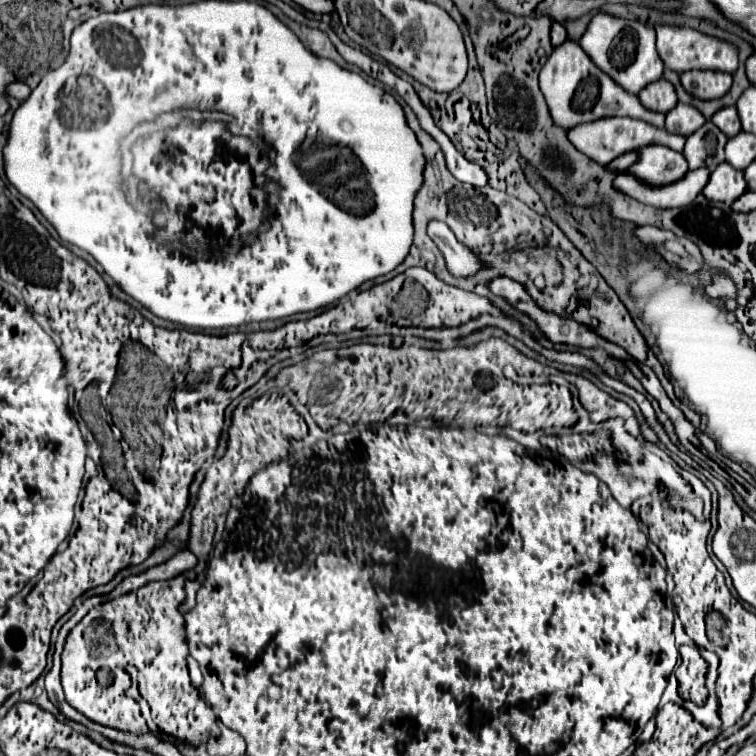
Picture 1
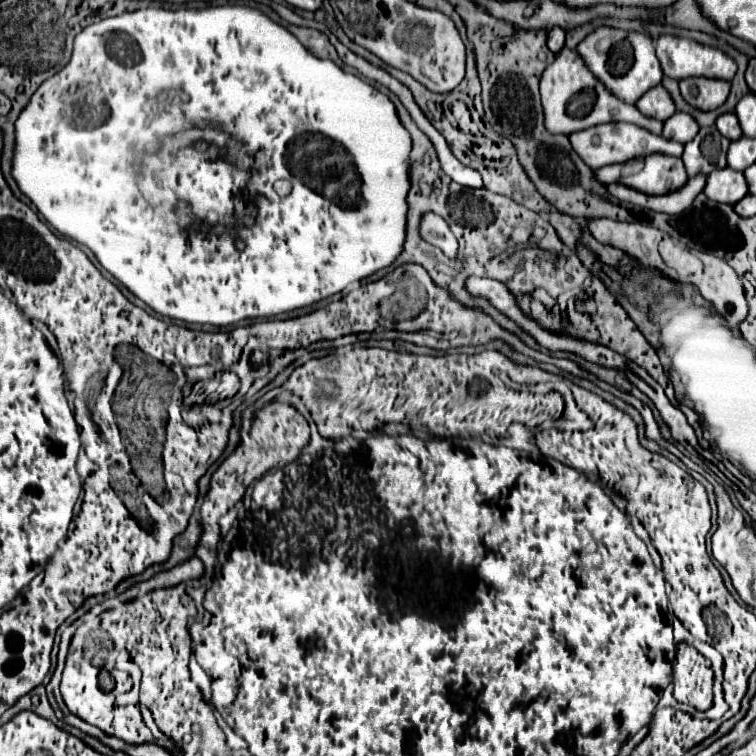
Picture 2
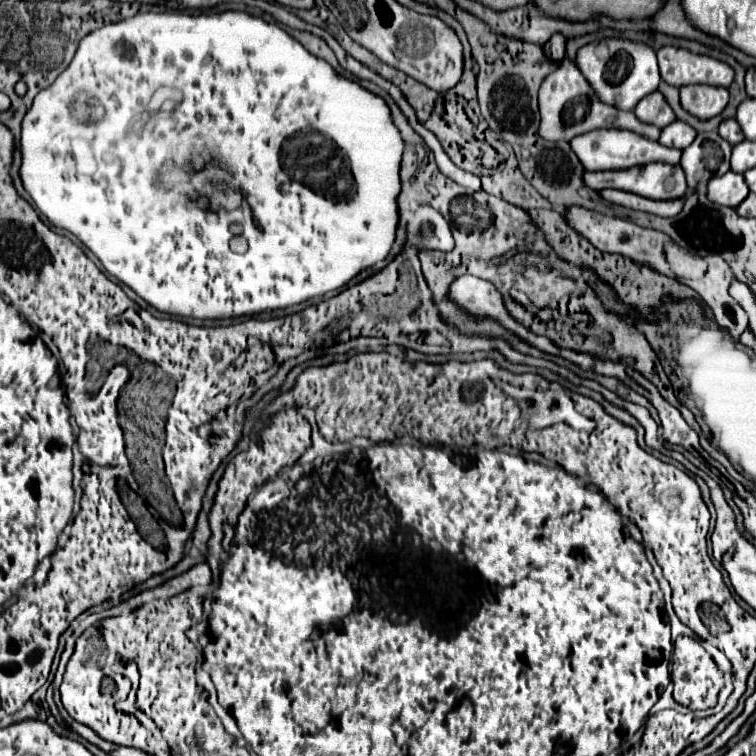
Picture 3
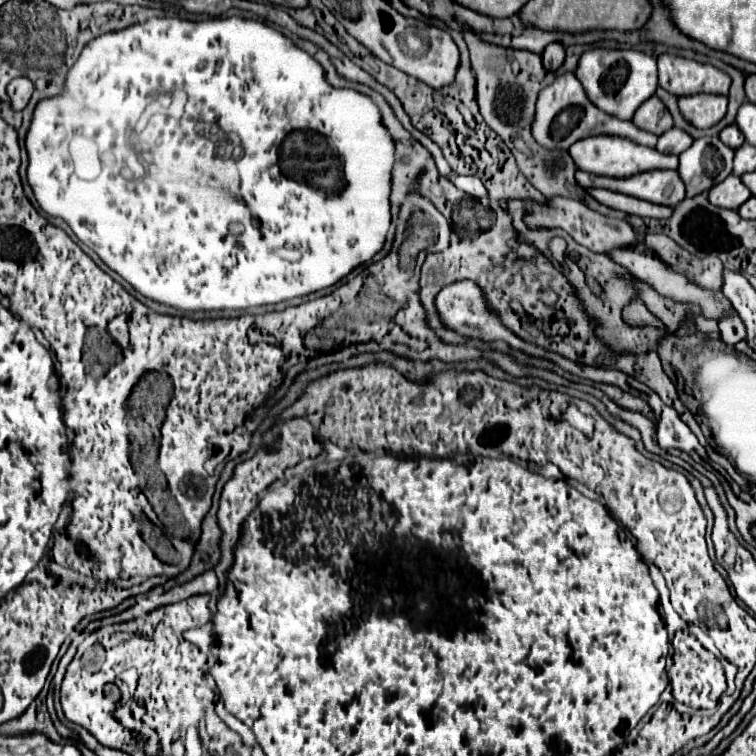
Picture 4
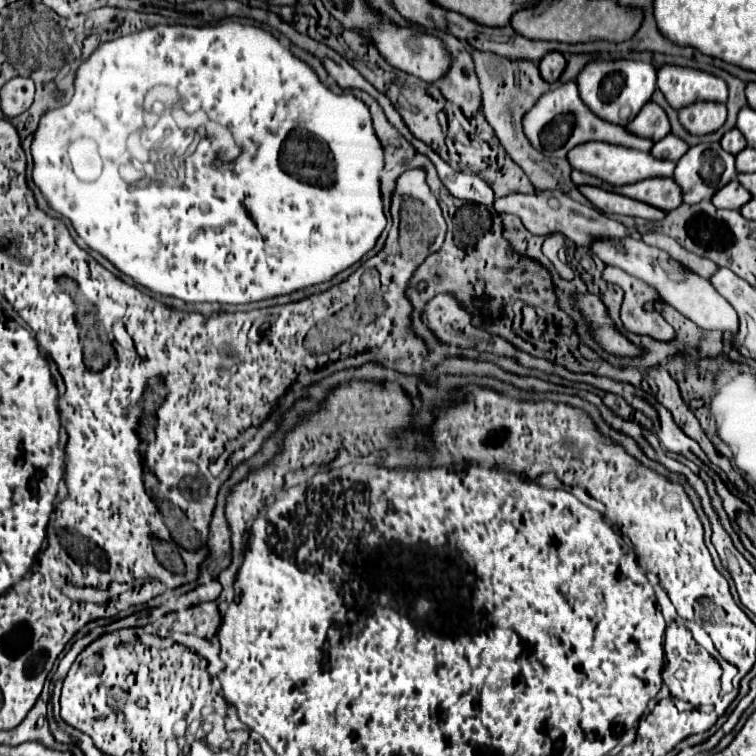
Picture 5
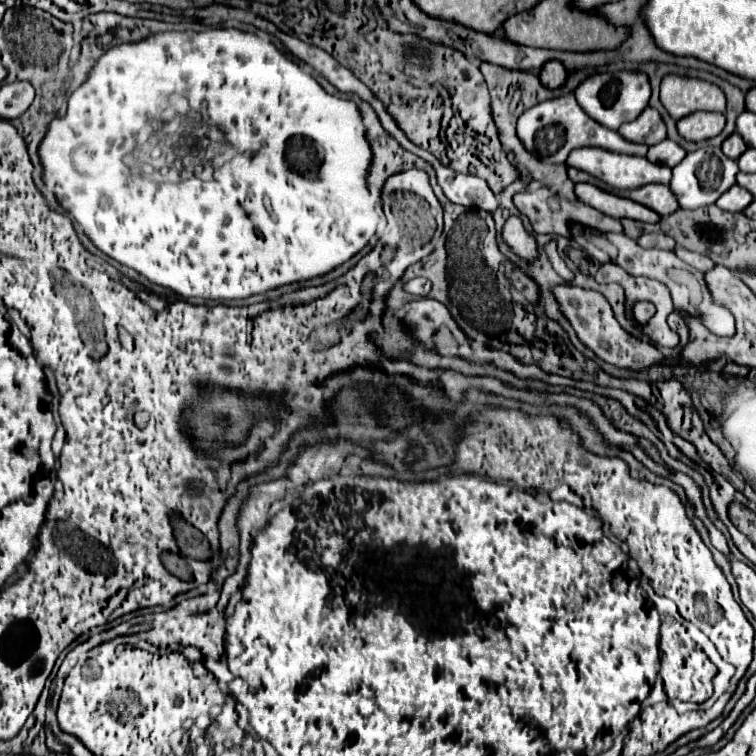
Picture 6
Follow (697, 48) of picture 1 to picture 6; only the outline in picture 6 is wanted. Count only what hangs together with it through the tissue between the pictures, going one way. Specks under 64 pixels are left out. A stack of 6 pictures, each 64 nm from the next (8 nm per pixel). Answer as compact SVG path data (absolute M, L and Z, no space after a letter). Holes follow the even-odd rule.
M666 76L660 86L660 102L674 120L690 116L698 110L726 112L726 98L718 86L702 80Z

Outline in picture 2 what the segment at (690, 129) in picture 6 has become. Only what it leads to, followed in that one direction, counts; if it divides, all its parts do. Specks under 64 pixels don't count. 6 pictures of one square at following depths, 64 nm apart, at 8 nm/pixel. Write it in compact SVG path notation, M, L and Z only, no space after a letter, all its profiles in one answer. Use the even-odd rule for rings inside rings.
M692 78L692 80L680 80L680 92L684 100L702 110L710 112L720 108L728 94L730 94L730 82L726 80L704 80L704 78Z

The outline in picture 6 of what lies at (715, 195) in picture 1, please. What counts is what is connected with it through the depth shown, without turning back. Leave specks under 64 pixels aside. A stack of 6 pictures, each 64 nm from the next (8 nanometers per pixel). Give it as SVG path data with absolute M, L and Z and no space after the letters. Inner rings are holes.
M736 184L728 192L724 192L724 196L720 196L720 200L716 202L716 206L722 208L722 210L728 210L728 212L742 212L752 200L754 200L754 196L748 190L740 188Z

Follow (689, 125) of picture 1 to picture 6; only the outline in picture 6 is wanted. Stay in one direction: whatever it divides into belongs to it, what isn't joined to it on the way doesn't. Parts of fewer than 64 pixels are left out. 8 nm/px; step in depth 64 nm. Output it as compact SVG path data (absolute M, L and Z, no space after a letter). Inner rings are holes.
M664 140L664 142L656 144L656 146L652 146L648 150L648 154L646 154L646 158L650 162L664 164L668 168L674 168L676 164L680 164L684 156L686 156L686 152L676 142L672 142L672 140Z

